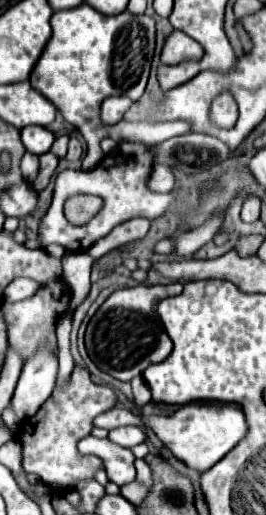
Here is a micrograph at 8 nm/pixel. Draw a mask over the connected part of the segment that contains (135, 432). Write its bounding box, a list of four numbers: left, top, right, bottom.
[108,426,146,448]

